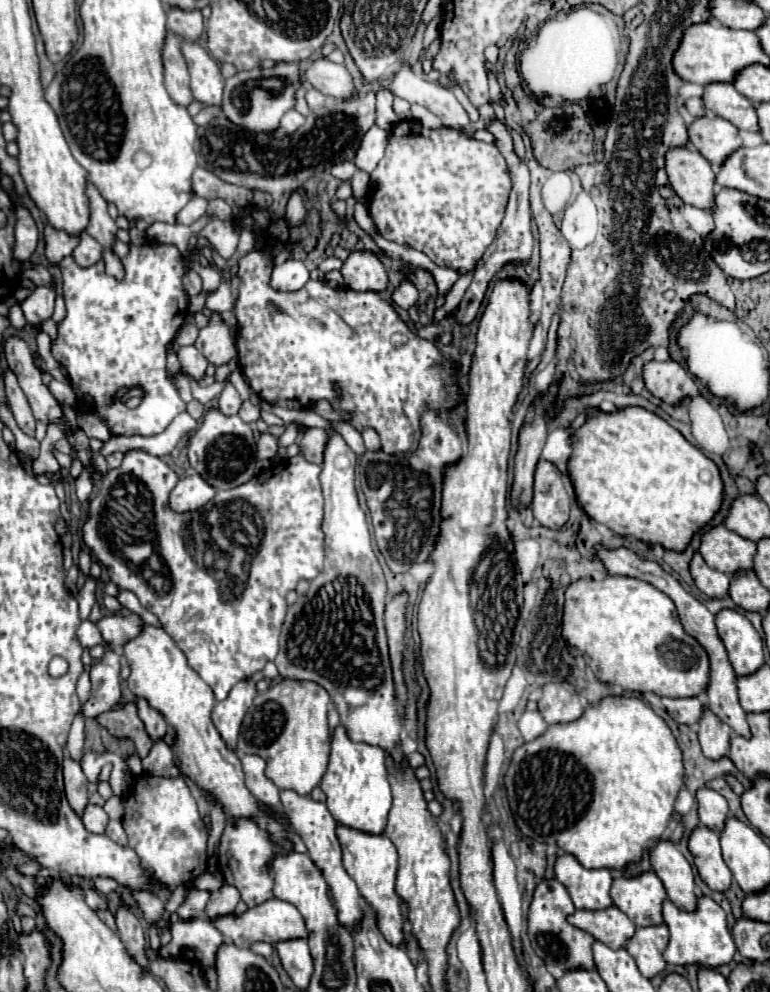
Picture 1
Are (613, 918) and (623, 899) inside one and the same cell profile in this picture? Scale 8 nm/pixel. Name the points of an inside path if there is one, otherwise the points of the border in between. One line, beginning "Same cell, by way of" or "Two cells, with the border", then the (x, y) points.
Two cells, with the border (613, 906), (623, 911), (637, 928)

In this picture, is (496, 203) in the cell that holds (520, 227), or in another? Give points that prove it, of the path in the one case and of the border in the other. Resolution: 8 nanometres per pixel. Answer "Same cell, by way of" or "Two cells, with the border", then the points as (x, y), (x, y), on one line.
Two cells, with the border (478, 262), (497, 235), (498, 227), (500, 227), (504, 220), (507, 200), (509, 200), (511, 193), (510, 172), (507, 170), (506, 160), (498, 149)

